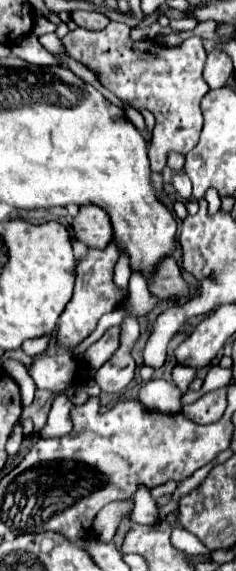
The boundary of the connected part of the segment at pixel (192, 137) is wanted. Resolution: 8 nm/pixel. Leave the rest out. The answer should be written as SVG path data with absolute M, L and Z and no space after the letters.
M110 22L110 26L100 32L76 28L62 38L62 42L74 60L100 74L104 88L156 116L156 146L150 146L150 166L154 172L162 172L166 168L168 150L188 154L198 144L202 132L200 100L210 90L202 78L206 62L202 38L190 38L176 48L166 48L154 40L134 42L128 38L128 26Z

